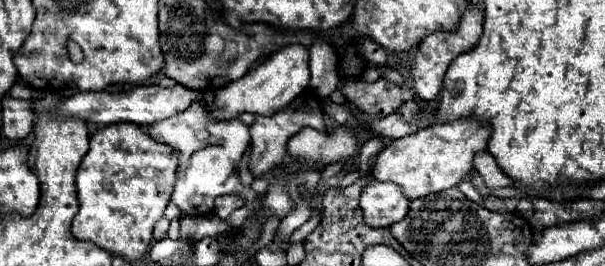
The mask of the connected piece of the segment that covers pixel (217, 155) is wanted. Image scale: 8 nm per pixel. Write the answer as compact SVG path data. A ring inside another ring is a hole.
M197 101L191 109L179 111L179 115L151 123L151 127L147 127L147 133L155 141L171 145L179 153L179 173L171 201L181 209L183 215L209 215L213 211L215 199L221 195L237 195L245 203L253 203L257 199L257 193L249 191L249 187L239 185L237 179L239 163L245 149L249 147L249 127L239 119L217 121L215 117L211 117L205 103Z

